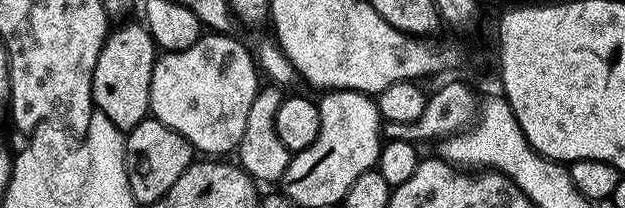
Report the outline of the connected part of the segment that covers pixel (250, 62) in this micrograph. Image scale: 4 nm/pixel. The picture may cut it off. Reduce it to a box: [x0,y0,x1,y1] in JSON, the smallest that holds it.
[150,31,260,155]

